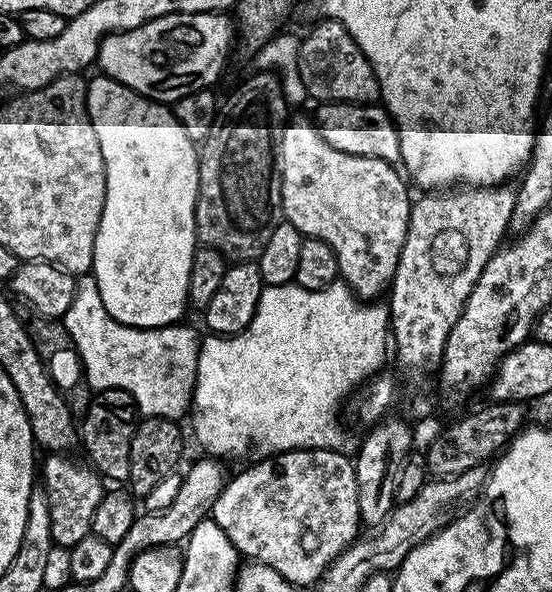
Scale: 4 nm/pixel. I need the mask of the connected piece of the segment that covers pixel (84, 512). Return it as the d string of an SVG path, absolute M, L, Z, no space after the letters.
M50 453L45 457L47 459L40 463L40 487L48 497L52 537L57 546L71 548L91 534L92 516L104 494L104 480L93 467L73 463L69 454Z

